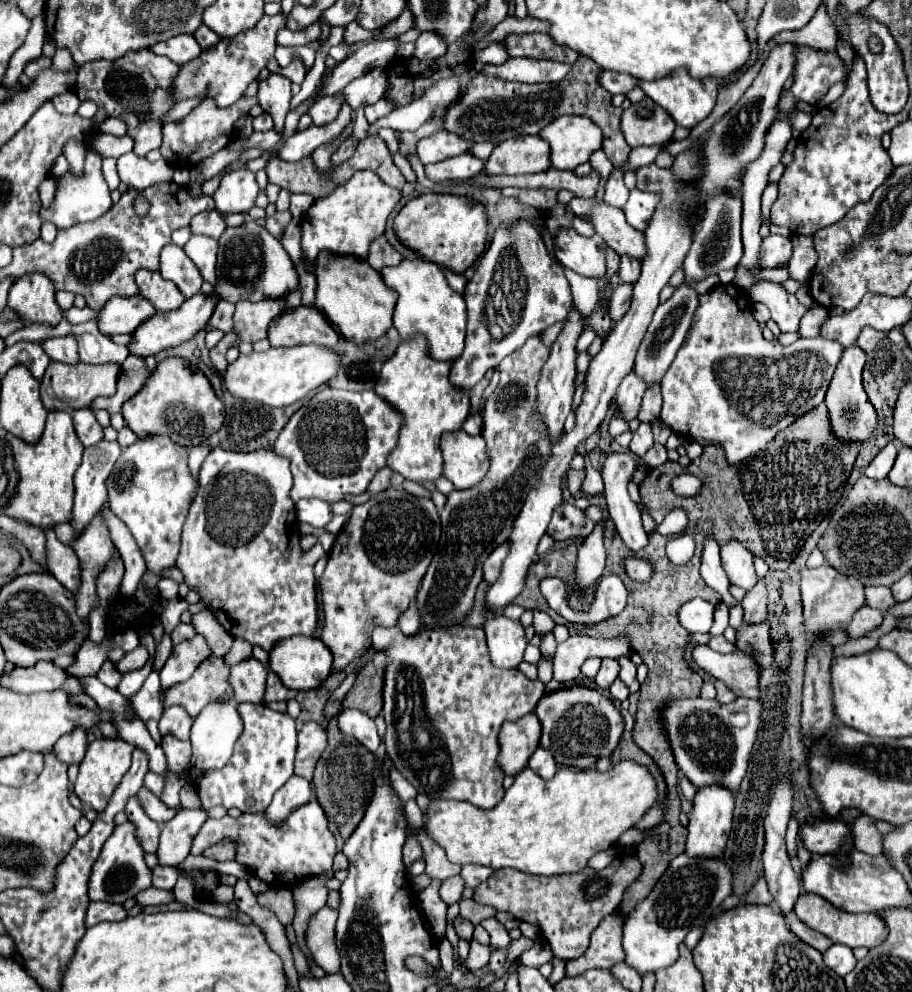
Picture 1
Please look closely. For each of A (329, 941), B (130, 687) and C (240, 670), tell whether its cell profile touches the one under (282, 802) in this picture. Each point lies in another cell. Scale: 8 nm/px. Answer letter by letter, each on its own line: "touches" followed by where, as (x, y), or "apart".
A: apart
B: apart
C: apart

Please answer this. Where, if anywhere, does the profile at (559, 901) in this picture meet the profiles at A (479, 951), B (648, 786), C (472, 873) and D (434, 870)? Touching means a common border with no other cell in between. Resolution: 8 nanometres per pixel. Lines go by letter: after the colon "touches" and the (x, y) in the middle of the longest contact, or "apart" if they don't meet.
A: apart
B: touches (540, 874)
C: touches (485, 881)
D: apart

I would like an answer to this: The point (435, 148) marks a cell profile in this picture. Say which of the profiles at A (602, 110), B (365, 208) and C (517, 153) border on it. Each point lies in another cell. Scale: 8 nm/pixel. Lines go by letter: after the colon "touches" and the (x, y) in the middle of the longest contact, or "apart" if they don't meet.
A: touches (459, 134)
B: apart
C: apart

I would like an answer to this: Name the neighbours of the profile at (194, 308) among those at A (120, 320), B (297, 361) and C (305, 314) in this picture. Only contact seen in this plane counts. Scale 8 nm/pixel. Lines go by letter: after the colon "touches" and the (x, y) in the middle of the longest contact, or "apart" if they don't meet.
A: touches (144, 322)
B: apart
C: apart

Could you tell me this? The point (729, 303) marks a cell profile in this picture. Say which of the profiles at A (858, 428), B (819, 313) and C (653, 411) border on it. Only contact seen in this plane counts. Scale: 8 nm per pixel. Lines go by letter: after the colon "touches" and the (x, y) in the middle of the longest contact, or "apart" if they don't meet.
A: touches (833, 374)
B: touches (810, 337)
C: touches (661, 398)

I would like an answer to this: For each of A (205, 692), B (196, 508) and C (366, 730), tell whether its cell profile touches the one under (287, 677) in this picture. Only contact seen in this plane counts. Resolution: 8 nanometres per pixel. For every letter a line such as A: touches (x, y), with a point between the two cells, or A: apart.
A: apart
B: touches (292, 636)
C: apart

